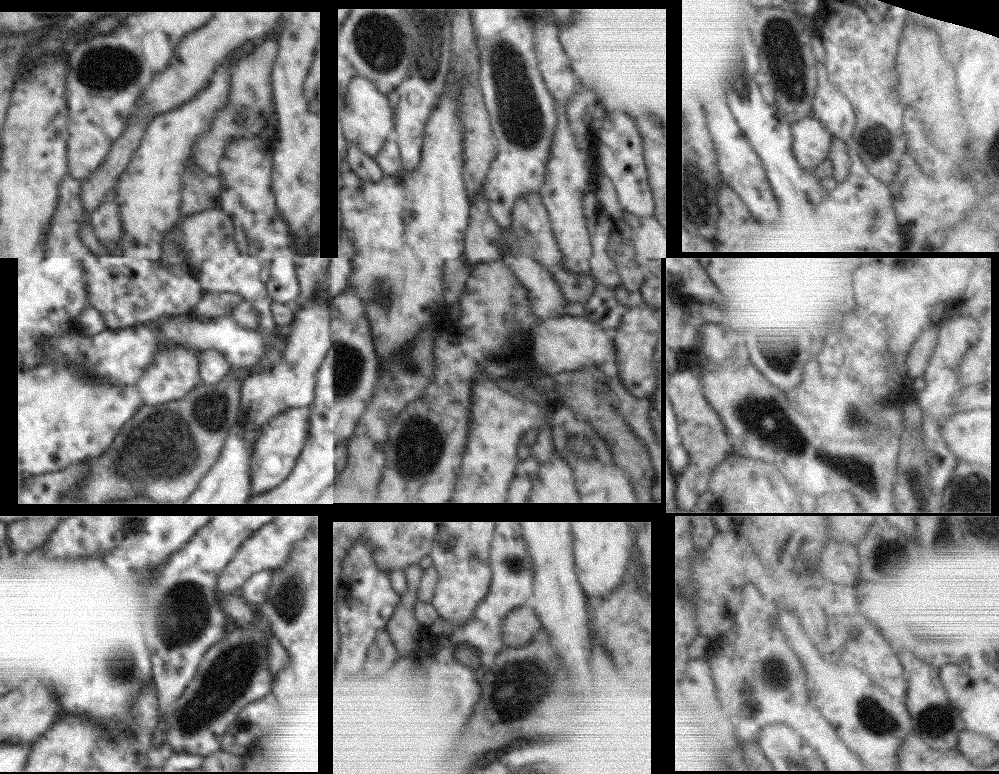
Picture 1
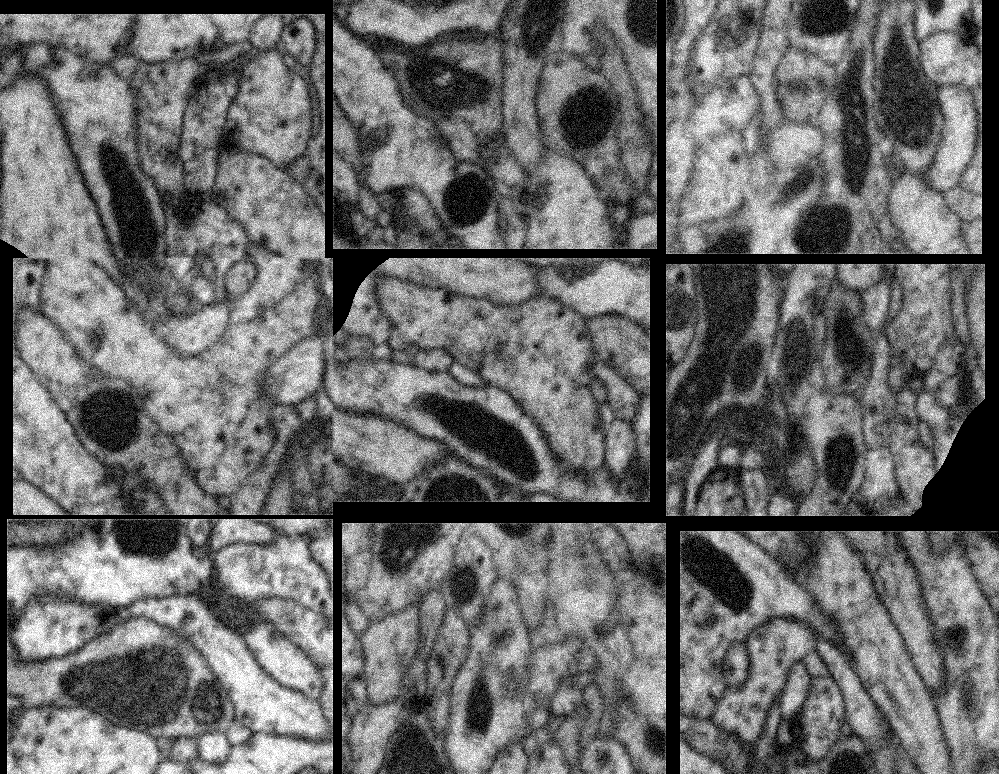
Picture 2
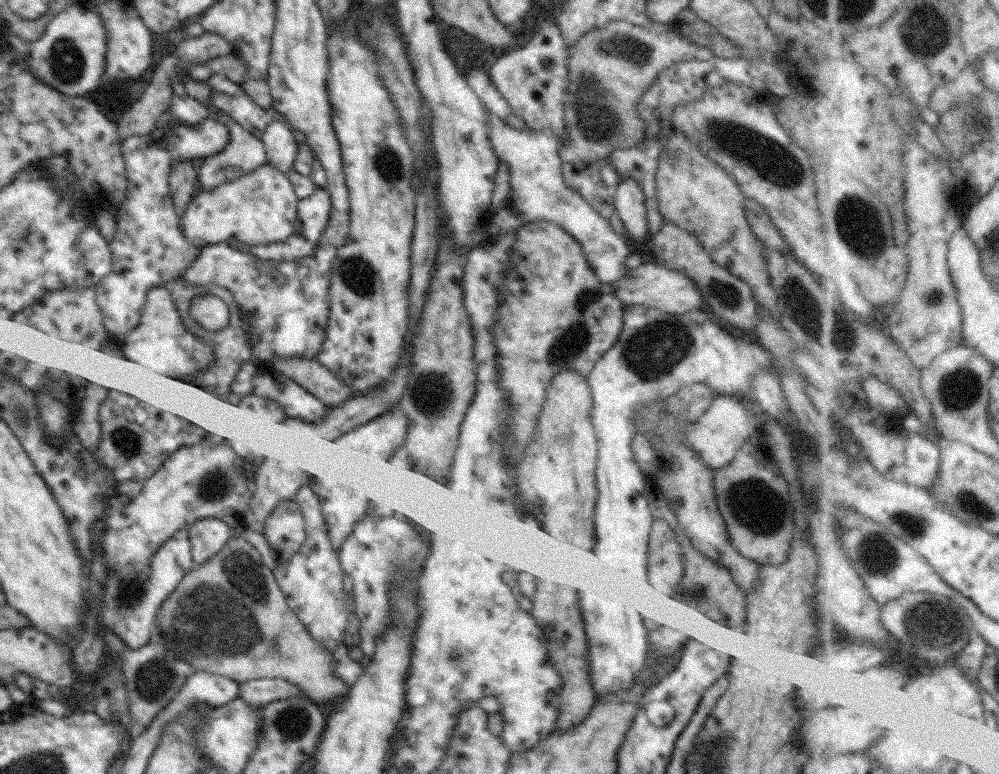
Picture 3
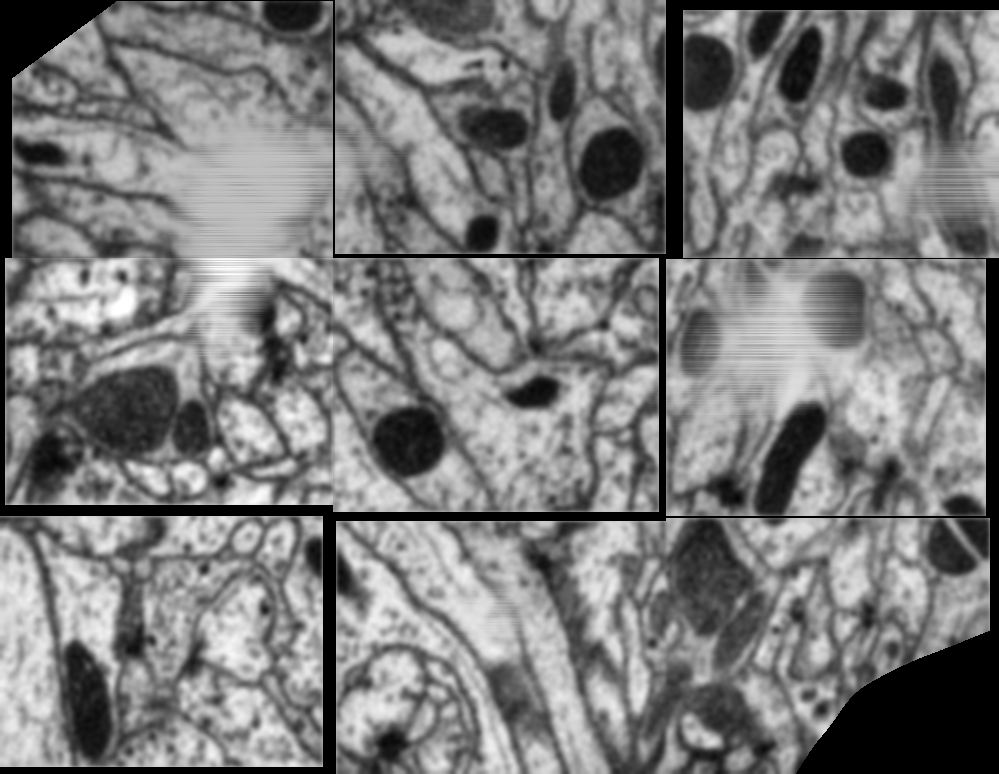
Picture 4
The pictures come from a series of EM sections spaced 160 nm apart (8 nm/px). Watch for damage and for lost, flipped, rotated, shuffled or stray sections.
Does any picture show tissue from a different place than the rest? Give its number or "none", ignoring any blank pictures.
none

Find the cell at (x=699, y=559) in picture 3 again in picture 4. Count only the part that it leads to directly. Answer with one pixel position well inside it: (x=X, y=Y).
(x=510, y=115)

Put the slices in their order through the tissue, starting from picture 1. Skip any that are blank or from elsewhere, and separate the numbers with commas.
1, 2, 4, 3

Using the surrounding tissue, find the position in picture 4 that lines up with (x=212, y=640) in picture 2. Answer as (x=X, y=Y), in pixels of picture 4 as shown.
(x=199, y=379)

